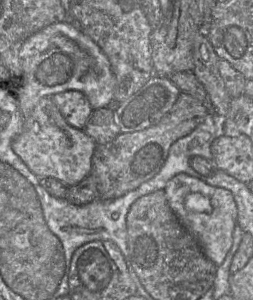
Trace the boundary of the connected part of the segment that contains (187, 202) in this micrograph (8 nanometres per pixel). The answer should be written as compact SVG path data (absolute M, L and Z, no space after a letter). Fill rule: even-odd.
M185 173L170 179L164 191L170 209L183 227L197 239L205 256L216 266L222 264L232 246L237 224L237 206L232 193Z

